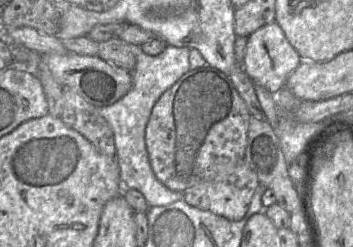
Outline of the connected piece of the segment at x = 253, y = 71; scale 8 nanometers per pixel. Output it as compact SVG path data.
M274 21L248 36L242 67L254 85L260 85L274 94L285 87L287 78L302 60L279 24Z

